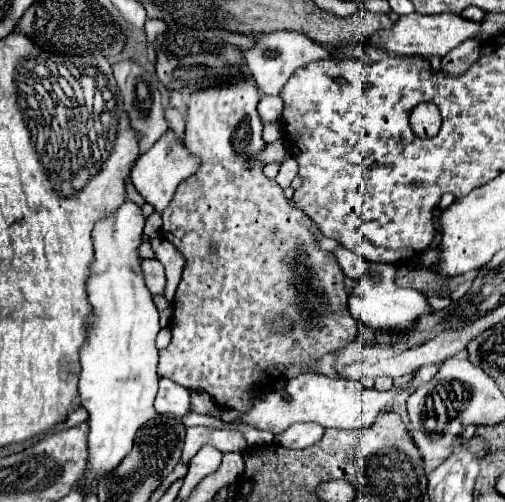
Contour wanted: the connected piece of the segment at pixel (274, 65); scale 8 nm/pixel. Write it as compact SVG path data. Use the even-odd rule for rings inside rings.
M276 31L276 33L262 33L256 35L256 47L252 47L250 51L244 51L244 59L248 69L252 71L252 77L256 79L258 87L266 93L266 95L278 95L282 85L288 81L288 77L302 65L308 65L312 61L320 61L320 59L328 59L330 51L318 43L314 43L312 39L308 39L302 33L294 33L294 31Z

